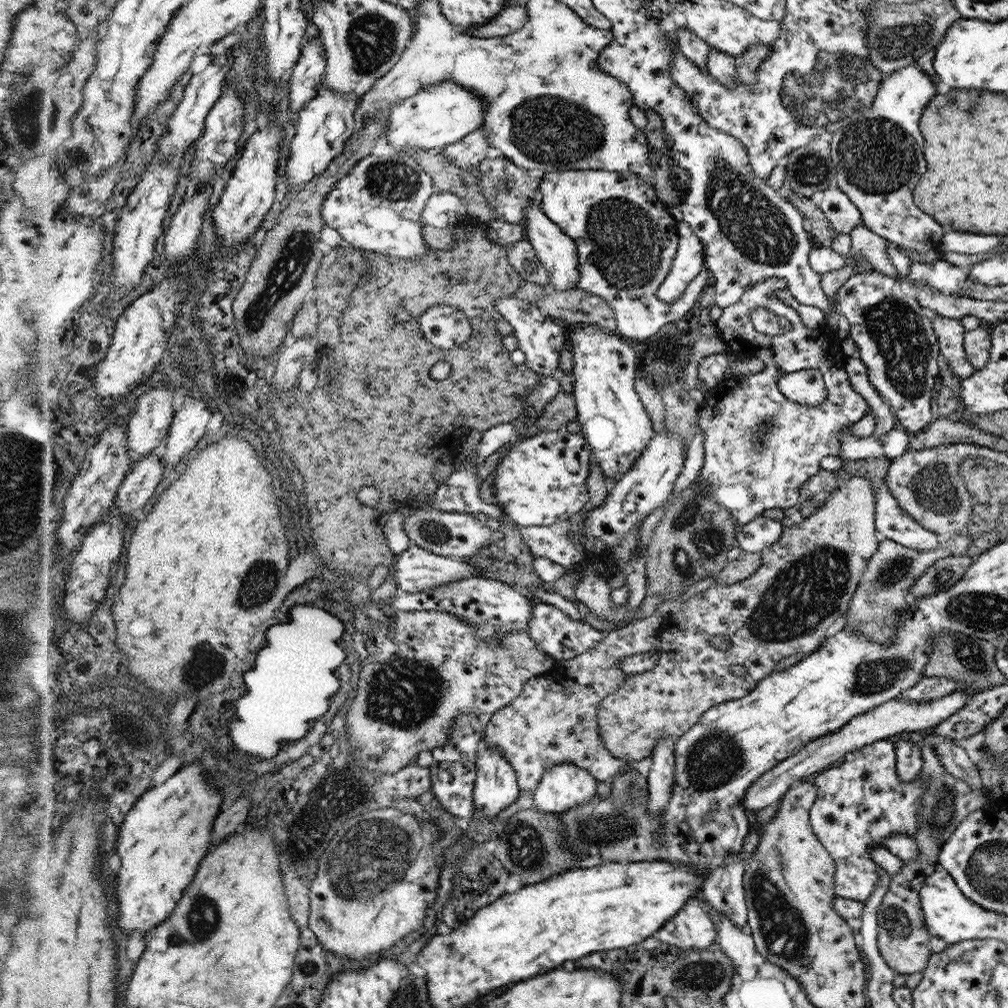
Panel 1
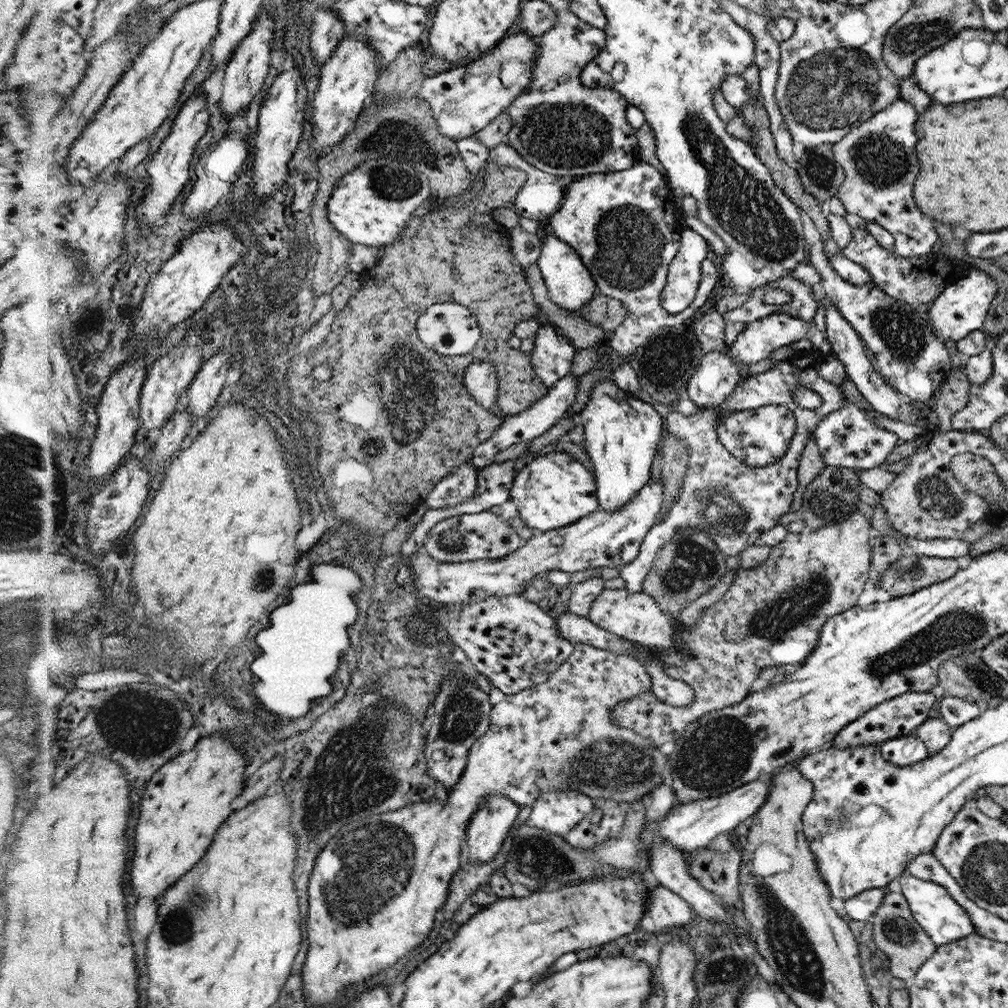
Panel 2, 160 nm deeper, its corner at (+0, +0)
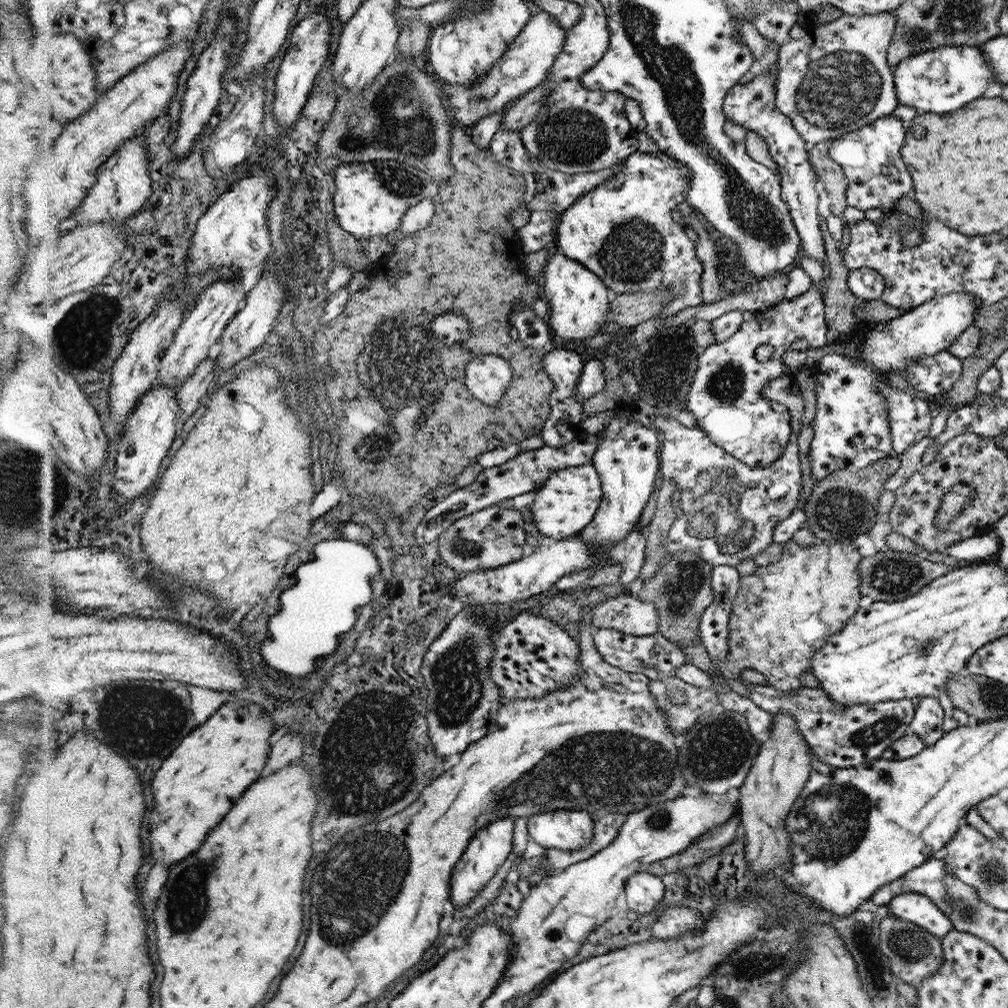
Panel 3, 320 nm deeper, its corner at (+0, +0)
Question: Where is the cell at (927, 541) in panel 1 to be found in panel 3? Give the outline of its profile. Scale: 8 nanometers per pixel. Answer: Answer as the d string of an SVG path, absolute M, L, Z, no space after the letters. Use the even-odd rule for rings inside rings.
M991 530L984 534L955 542L947 548L945 554L953 561L960 563L982 562L996 557L1000 547L1001 538Z

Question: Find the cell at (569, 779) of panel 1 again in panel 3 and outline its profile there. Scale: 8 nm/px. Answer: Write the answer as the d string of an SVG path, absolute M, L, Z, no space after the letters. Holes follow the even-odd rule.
M547 810L527 817L527 829L540 846L558 850L581 850L596 841L594 822L586 810Z

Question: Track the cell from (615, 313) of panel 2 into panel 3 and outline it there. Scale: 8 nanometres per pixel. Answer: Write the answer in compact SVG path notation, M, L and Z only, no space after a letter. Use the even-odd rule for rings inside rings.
M668 292L615 294L612 296L610 311L606 318L609 323L618 324L623 329L636 327L660 315L664 307L672 301L674 301L674 294L668 294Z

